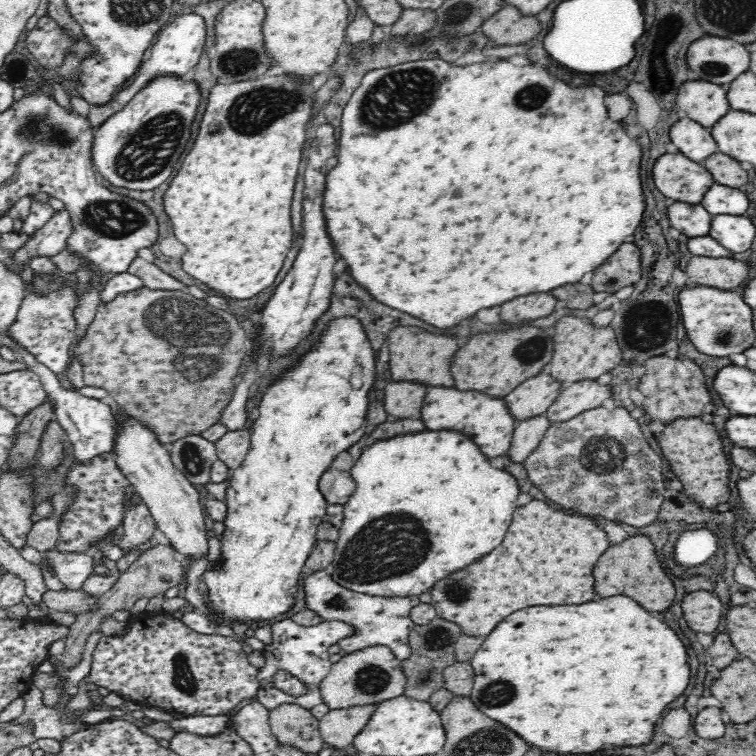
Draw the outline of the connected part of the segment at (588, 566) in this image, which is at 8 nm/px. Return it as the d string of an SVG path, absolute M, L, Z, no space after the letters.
M542 500L528 502L514 512L506 540L490 556L484 556L469 567L443 578L431 590L431 603L438 617L456 623L466 636L488 637L508 614L528 606L552 604L586 604L594 598L594 564L608 550L606 533L586 516L568 516L560 509L550 508Z

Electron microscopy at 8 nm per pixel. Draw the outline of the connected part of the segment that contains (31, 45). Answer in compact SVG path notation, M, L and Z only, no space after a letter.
M44 15L38 19L36 26L28 32L25 46L29 49L38 62L49 70L54 70L62 64L62 58L66 50L71 48L78 54L84 56L90 52L90 43L86 38L78 41L71 40L50 16Z

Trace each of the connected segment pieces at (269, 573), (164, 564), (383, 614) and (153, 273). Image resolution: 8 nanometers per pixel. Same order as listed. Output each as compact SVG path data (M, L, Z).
M342 317L340 320L334 319L334 322L328 326L326 334L322 335L322 340L315 344L314 350L309 350L308 354L300 360L300 364L296 368L292 368L290 372L286 372L278 382L274 382L266 394L259 402L258 420L254 422L250 440L250 448L242 460L242 464L238 468L229 470L228 490L226 490L226 518L222 520L224 523L224 531L219 537L220 539L220 556L219 562L214 569L206 569L201 575L204 584L207 586L206 601L204 604L210 608L210 616L207 616L210 625L213 626L229 626L246 625L248 628L256 628L260 624L266 624L268 620L274 620L280 614L286 614L290 611L294 604L296 593L298 592L298 580L300 574L305 571L305 562L310 556L312 549L316 543L316 531L326 515L326 499L319 489L320 477L332 466L332 462L340 452L347 451L353 444L362 440L365 434L364 424L368 410L368 404L372 400L369 394L370 386L373 386L376 378L376 361L374 361L374 351L370 346L370 341L366 338L366 332L362 328L362 324L354 317Z
M162 540L152 548L139 556L123 573L120 574L118 580L114 582L112 588L96 598L96 604L76 616L75 621L68 626L66 638L66 650L63 655L58 656L59 660L64 663L64 667L74 667L81 662L81 655L85 653L88 638L94 633L99 632L101 622L116 611L128 611L129 617L126 621L132 620L135 616L130 613L131 608L140 598L154 598L158 594L164 594L168 588L177 586L182 580L182 564L176 560L174 556L174 548L170 547L170 543Z
M325 571L308 572L304 592L306 608L314 611L320 617L320 622L342 621L354 627L351 636L338 642L338 646L347 654L374 646L386 646L401 661L410 657L409 635L415 625L410 619L410 611L421 603L418 596L400 598L357 593L334 582Z
M138 256L130 262L127 271L142 279L145 286L153 290L181 290L185 289L186 286L183 282L160 270L156 264L145 261Z

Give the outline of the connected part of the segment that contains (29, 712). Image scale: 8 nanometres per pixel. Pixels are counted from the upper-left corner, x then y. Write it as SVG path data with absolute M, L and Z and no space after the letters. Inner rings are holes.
M33 686L24 698L26 700L24 713L9 722L10 725L30 725L32 735L37 739L62 740L79 729L78 725L62 720L63 714L59 714L52 707L46 707L42 702L41 691L36 686Z

